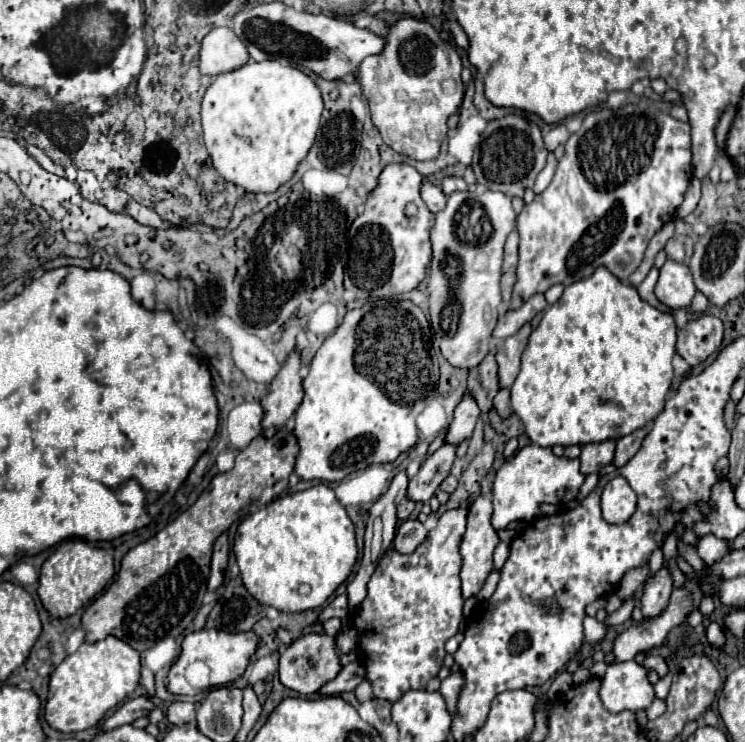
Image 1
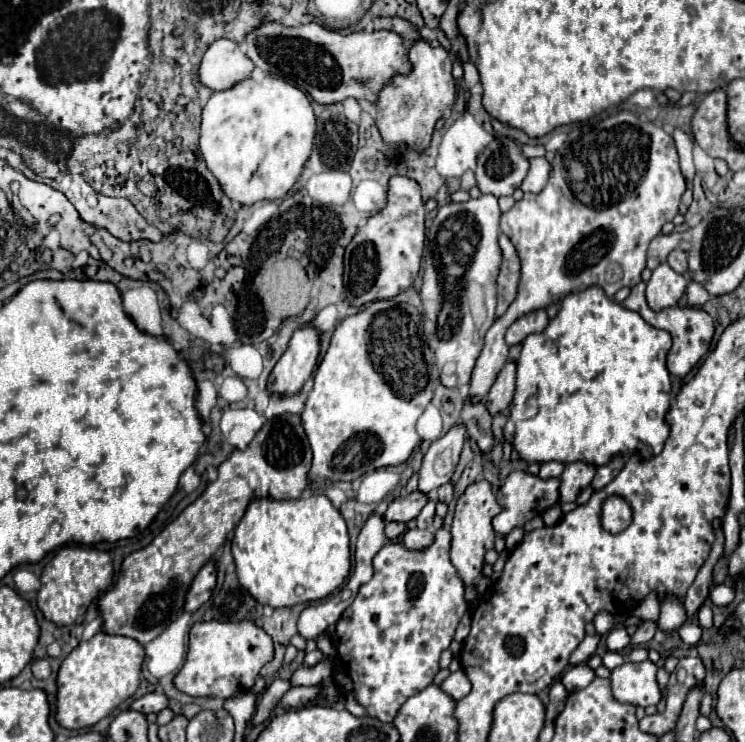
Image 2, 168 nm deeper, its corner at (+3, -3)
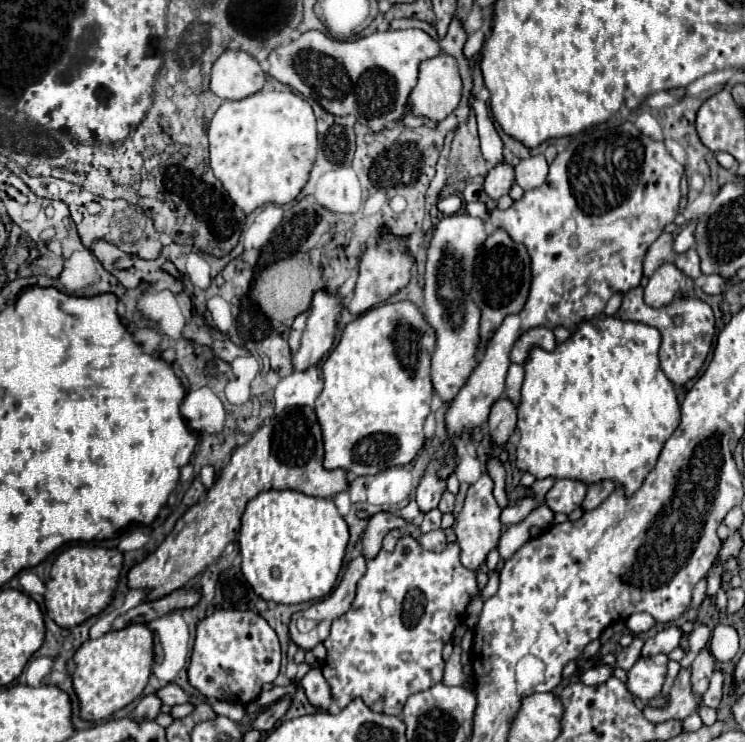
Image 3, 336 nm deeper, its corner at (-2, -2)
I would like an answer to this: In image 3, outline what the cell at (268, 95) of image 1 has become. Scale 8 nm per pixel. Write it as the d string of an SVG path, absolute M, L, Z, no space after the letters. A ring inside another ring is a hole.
M263 89L241 101L225 101L207 134L209 165L245 215L265 203L287 205L295 201L309 179L319 147L311 105L291 91Z

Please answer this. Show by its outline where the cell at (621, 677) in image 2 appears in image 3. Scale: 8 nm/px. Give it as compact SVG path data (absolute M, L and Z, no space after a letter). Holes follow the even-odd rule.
M653 655L641 657L627 673L627 687L629 691L639 697L643 703L657 697L661 693L665 673L667 673L667 655Z

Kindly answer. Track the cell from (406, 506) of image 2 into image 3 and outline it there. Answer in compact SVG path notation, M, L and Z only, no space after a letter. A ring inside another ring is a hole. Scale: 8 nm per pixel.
M381 511L377 515L373 515L361 535L361 555L365 555L365 559L373 559L379 551L381 551L381 541L383 537L391 531L391 529L405 529L407 523L403 519L391 519L389 513Z

